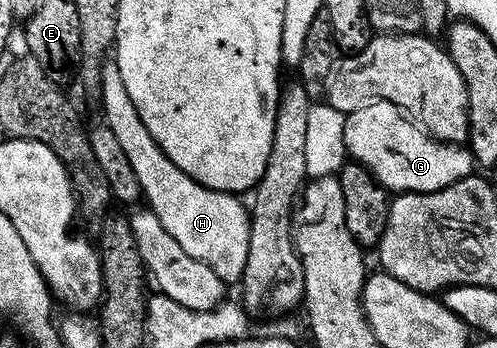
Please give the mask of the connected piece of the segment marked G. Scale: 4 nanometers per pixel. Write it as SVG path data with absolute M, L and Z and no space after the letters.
M387 99L362 103L356 111L346 112L346 118L347 155L367 168L388 192L445 189L445 185L453 185L476 170L475 157L466 146L434 139Z

